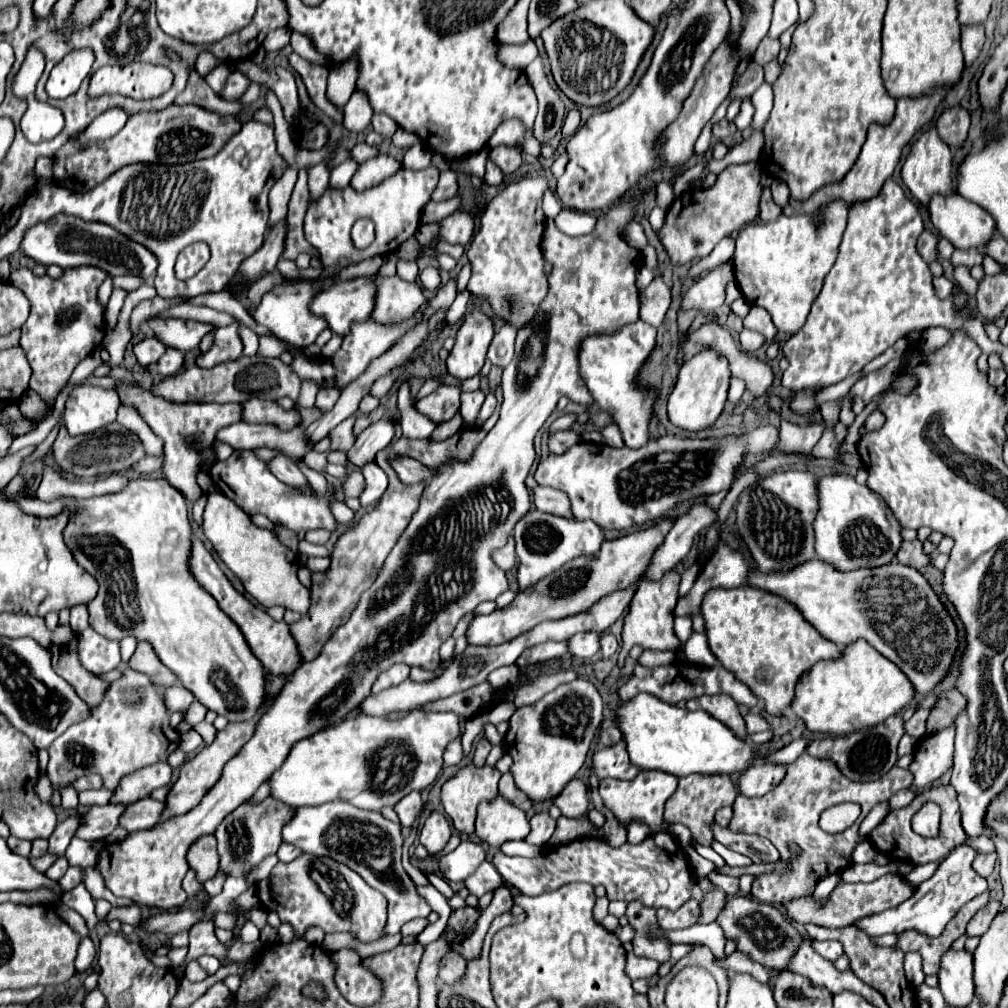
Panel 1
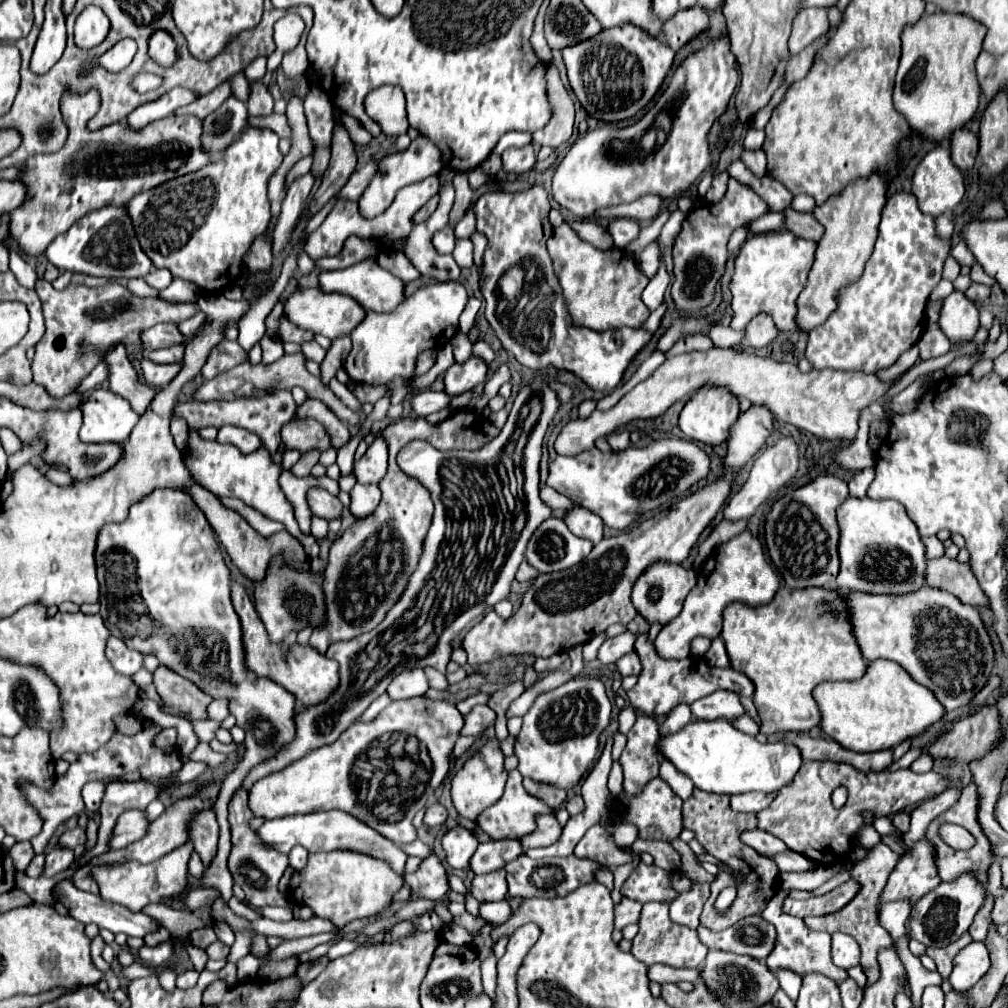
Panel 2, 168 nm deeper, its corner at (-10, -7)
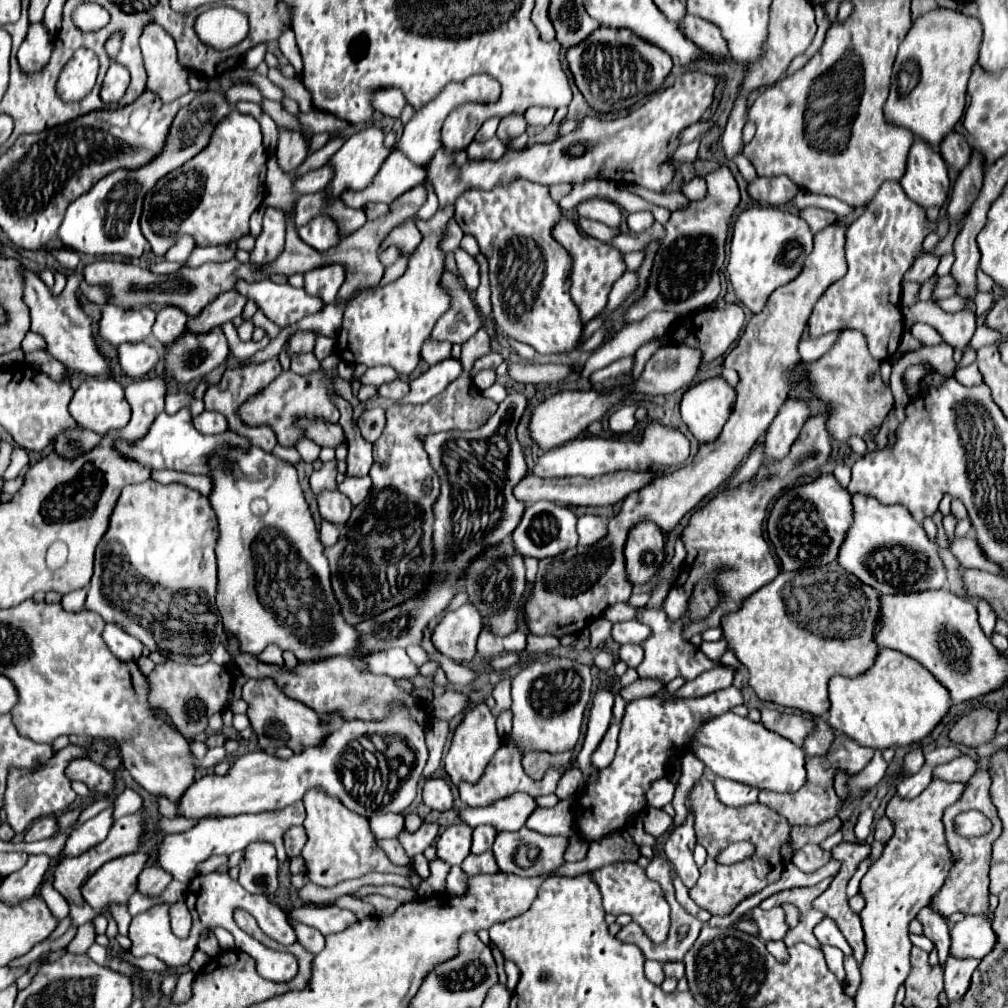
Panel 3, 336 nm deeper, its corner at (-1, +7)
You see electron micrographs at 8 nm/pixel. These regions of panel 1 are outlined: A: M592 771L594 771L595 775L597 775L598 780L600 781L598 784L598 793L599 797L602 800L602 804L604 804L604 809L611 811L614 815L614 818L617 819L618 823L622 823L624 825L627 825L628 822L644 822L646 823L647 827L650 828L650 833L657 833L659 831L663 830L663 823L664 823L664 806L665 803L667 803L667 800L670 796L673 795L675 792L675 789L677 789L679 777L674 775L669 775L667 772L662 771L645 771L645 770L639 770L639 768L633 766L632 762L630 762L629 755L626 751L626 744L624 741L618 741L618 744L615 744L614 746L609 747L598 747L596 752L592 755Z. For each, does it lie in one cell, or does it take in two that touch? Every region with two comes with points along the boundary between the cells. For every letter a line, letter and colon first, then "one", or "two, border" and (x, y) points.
A: two, border (640, 770), (633, 779), (604, 777), (599, 780)

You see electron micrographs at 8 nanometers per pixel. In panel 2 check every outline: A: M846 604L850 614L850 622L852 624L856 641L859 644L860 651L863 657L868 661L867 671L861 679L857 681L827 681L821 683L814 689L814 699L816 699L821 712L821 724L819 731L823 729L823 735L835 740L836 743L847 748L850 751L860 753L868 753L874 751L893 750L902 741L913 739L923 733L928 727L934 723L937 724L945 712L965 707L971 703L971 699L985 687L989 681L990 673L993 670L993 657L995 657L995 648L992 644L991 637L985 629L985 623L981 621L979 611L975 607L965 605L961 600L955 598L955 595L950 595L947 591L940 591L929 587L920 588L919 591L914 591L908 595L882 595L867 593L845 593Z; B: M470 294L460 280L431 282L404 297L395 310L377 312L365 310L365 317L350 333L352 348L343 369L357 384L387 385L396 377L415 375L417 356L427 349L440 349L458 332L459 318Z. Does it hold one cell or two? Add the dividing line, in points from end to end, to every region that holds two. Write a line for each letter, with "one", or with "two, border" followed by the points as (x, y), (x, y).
A: two, border (868, 662), (877, 658), (893, 660), (914, 680), (929, 689), (945, 711)
B: one

